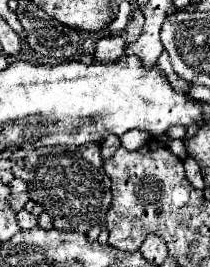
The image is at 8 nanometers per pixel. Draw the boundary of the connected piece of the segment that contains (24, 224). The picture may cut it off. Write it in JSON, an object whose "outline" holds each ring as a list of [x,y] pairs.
{"outline":[[[27,210],[17,212],[17,218],[19,218],[21,230],[29,230],[29,228],[35,228],[35,226],[37,226],[37,216],[33,216],[33,214],[27,212]]]}

